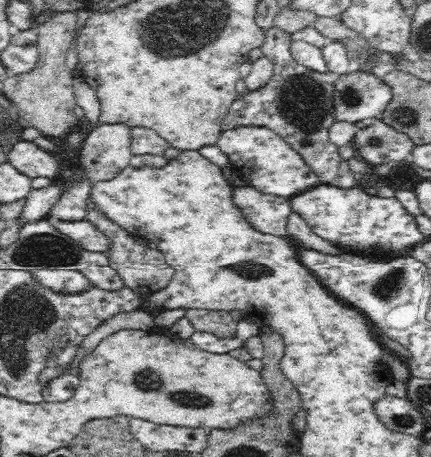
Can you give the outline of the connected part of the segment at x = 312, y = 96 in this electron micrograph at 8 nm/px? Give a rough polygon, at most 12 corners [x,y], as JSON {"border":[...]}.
{"border":[[266,32],[273,76],[231,103],[225,132],[267,127],[323,184],[360,186],[328,128],[336,76]]}

